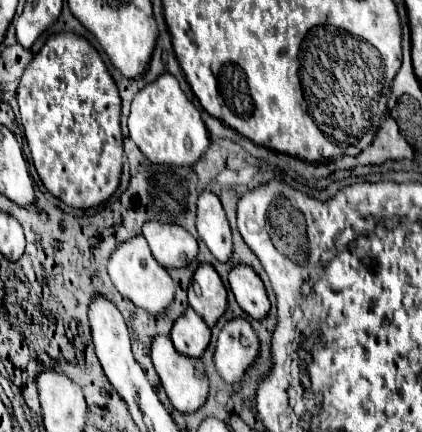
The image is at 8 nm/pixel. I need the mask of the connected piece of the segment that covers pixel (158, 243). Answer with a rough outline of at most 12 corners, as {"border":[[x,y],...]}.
{"border":[[146,222],[146,238],[164,268],[194,260],[198,244],[178,224]]}

